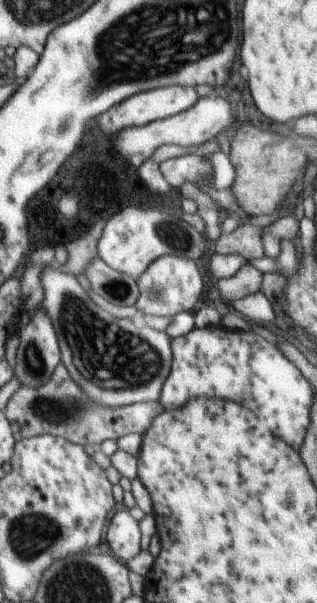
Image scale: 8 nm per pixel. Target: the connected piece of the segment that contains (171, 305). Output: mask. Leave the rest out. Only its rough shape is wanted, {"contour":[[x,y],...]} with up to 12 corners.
{"contour":[[177,255],[155,259],[137,279],[143,314],[195,308],[200,267]]}

